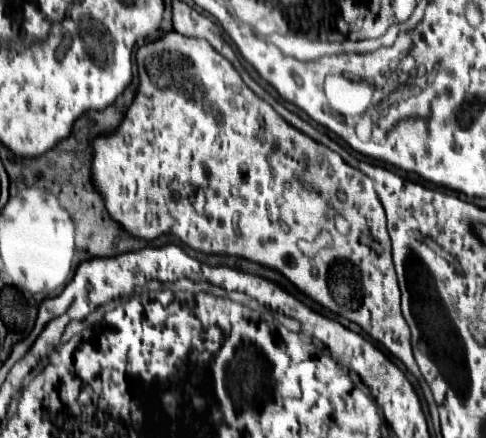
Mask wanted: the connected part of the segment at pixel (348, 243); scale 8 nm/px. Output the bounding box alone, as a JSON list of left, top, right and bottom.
[93,32,429,396]

